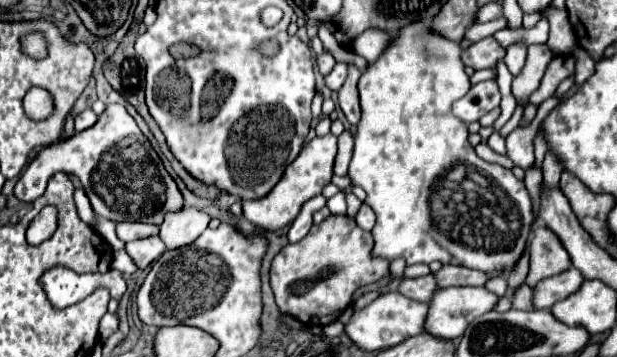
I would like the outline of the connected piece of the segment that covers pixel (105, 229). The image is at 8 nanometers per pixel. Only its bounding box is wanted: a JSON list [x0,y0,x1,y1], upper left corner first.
[97,219,125,249]

